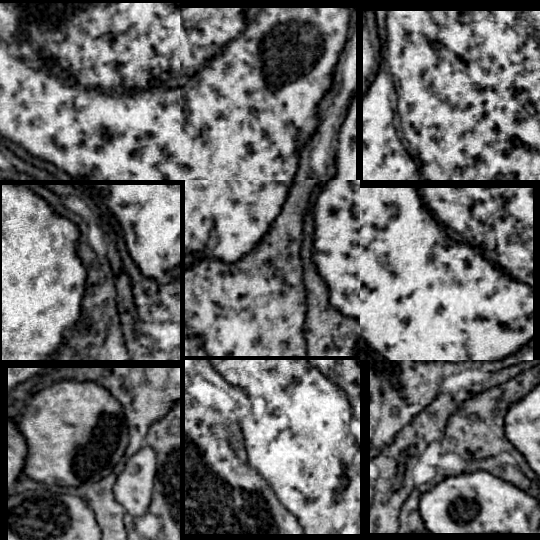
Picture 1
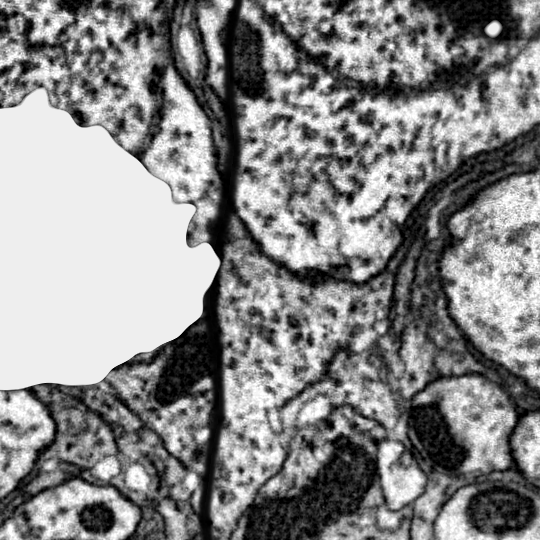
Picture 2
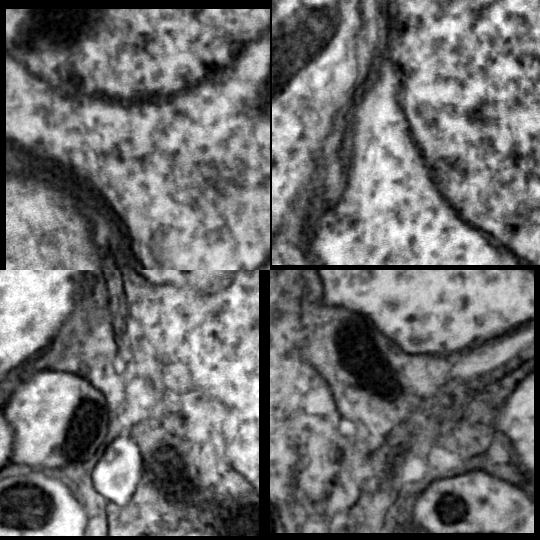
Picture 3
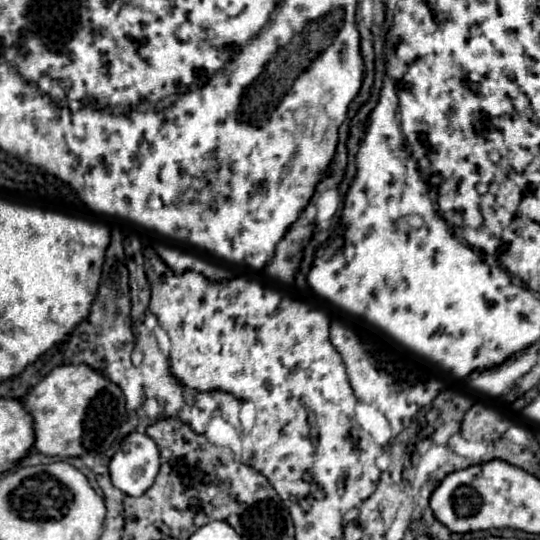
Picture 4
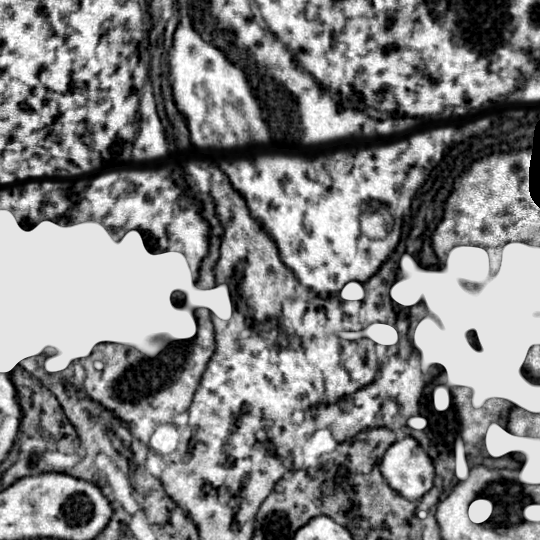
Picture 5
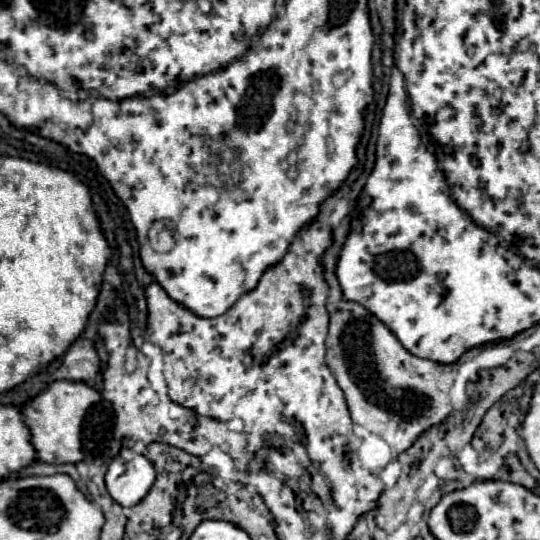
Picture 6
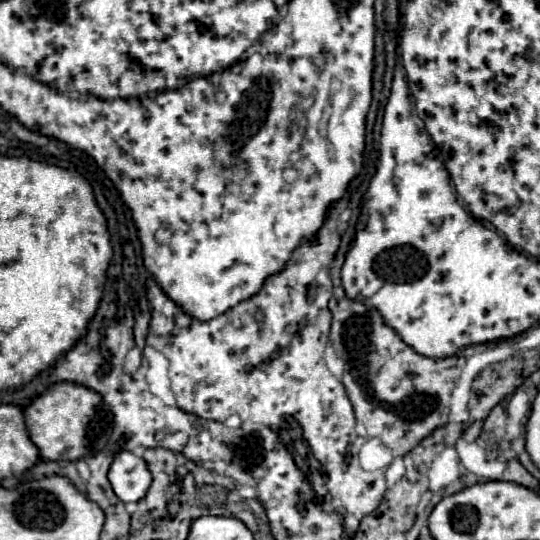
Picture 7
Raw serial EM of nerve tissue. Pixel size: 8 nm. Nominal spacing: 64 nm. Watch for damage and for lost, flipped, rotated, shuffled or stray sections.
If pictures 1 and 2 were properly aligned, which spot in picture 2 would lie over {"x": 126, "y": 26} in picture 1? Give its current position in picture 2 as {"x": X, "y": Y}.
{"x": 399, "y": 24}

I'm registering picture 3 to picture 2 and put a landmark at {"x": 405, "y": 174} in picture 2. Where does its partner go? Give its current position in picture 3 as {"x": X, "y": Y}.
{"x": 126, "y": 182}

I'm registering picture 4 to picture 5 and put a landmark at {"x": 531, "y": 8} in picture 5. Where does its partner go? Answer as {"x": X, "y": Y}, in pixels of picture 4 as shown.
{"x": 8, "y": 0}

